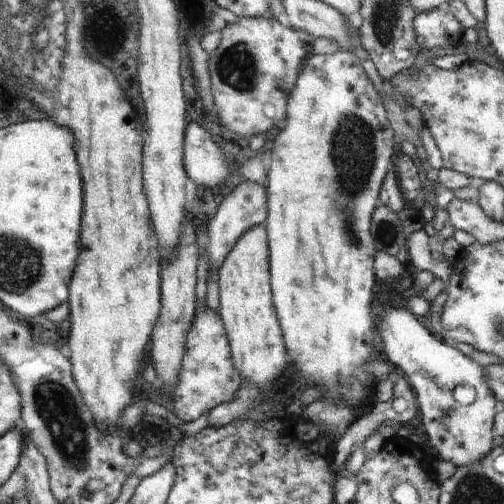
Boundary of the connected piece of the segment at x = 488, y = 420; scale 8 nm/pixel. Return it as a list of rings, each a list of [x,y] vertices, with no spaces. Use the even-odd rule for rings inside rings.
[[[387,307],[385,312],[378,333],[385,346],[386,357],[399,369],[400,375],[407,379],[415,392],[422,426],[426,429],[424,432],[434,454],[439,460],[452,462],[456,468],[478,462],[492,450],[492,440],[496,435],[493,422],[498,411],[498,400],[484,380],[483,366],[426,329],[408,308]]]

